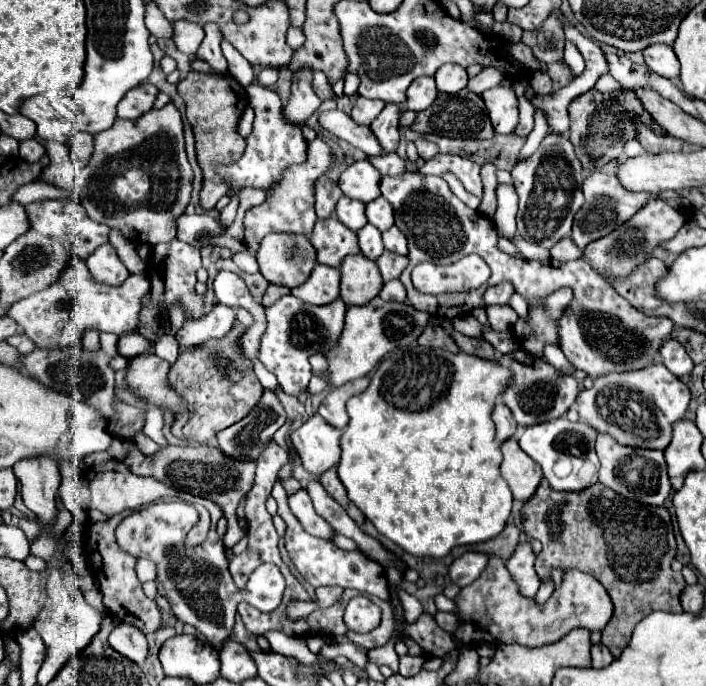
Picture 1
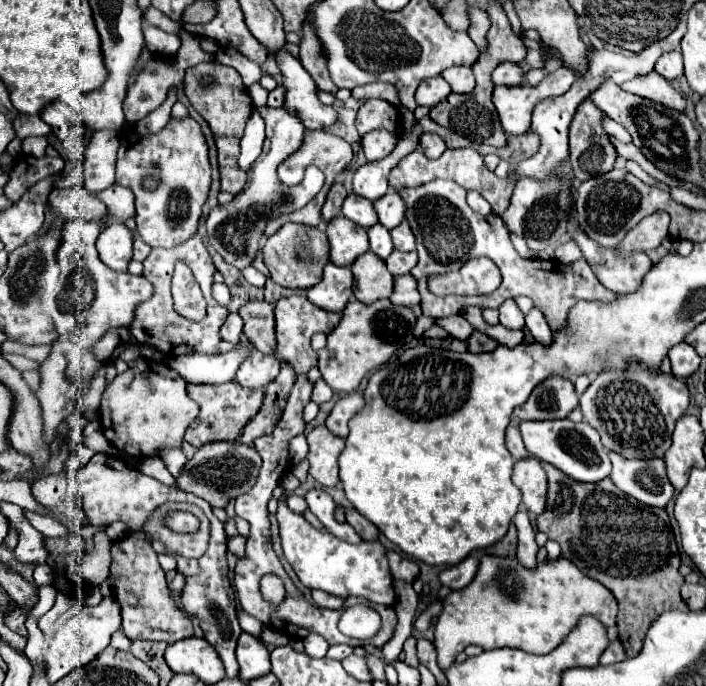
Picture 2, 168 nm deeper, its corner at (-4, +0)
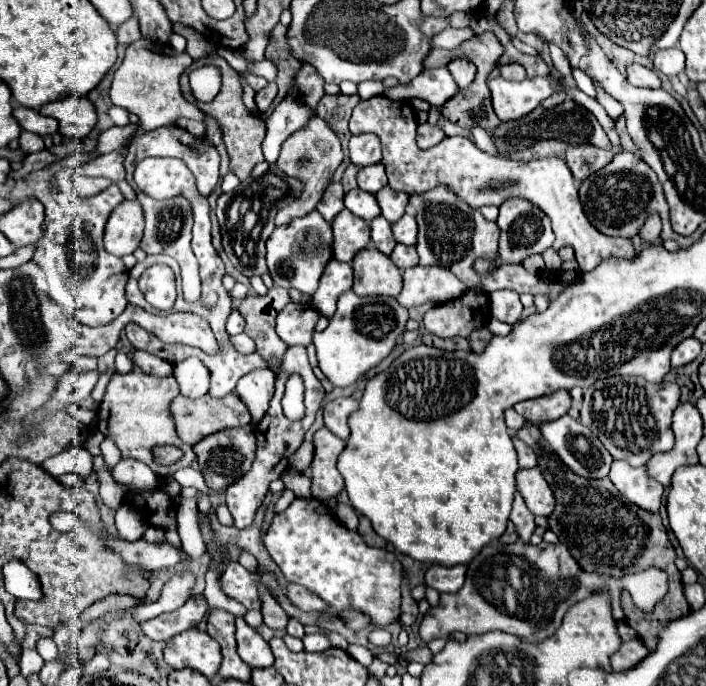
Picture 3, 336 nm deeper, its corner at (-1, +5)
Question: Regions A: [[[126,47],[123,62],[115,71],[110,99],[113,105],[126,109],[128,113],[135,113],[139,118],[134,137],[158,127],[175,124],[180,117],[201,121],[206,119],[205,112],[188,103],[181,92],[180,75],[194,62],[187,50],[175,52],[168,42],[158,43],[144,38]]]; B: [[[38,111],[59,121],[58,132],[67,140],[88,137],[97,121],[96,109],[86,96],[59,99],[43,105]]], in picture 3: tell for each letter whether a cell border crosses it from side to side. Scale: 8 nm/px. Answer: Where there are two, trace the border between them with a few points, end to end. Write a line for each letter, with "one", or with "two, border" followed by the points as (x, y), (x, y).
A: one
B: one

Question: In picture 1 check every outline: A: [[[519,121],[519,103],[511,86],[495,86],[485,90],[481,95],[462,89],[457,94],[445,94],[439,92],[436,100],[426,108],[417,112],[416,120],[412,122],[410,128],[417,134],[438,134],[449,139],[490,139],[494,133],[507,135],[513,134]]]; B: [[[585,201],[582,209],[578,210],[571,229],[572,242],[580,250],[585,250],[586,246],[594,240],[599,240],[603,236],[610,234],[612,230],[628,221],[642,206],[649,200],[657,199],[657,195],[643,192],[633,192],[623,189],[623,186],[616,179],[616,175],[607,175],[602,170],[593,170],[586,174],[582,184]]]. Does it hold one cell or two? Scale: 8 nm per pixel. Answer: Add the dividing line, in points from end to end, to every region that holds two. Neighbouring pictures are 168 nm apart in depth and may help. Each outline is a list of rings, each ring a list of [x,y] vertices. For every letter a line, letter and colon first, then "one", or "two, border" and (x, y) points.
A: two, border (481, 95), (480, 97), (485, 105), (489, 122), (495, 132)
B: one

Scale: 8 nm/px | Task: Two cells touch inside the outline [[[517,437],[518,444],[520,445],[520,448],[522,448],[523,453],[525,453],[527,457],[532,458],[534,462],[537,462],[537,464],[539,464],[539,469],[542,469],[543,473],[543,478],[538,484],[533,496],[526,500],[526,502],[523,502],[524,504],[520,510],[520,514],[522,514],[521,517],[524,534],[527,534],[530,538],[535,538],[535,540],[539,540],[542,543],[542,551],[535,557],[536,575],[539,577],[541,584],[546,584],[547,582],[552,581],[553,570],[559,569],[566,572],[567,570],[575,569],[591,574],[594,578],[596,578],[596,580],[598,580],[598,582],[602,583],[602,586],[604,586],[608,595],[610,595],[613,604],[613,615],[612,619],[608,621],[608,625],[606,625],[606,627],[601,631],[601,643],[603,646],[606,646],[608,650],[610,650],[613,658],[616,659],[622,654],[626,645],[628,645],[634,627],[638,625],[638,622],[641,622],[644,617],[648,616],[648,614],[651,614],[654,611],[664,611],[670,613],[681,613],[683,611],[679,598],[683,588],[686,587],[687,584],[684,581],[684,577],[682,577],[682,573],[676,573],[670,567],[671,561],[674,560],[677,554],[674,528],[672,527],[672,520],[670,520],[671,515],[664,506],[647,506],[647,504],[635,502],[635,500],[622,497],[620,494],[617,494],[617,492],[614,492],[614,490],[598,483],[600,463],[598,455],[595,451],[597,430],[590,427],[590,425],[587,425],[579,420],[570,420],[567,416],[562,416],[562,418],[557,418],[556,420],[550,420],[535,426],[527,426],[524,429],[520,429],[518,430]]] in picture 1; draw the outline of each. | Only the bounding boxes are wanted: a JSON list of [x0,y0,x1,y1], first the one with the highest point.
[[518,416,599,492],[520,478,687,659]]

